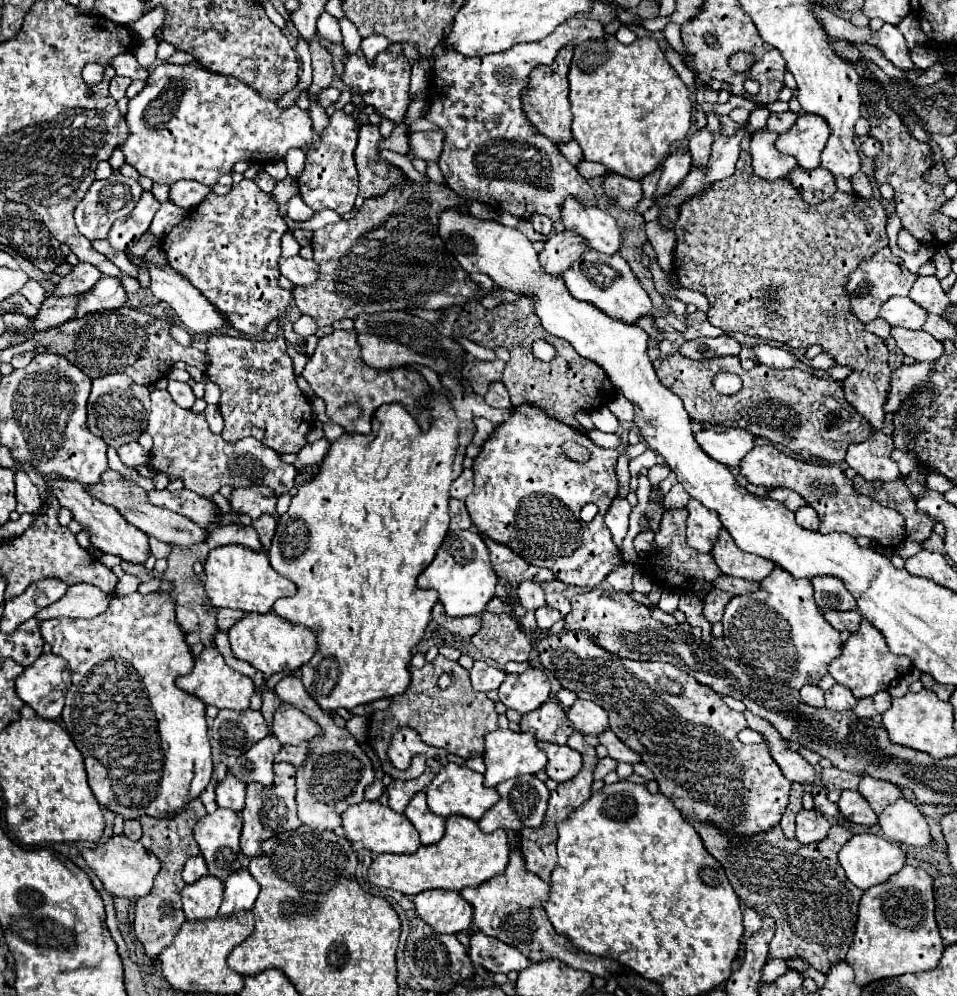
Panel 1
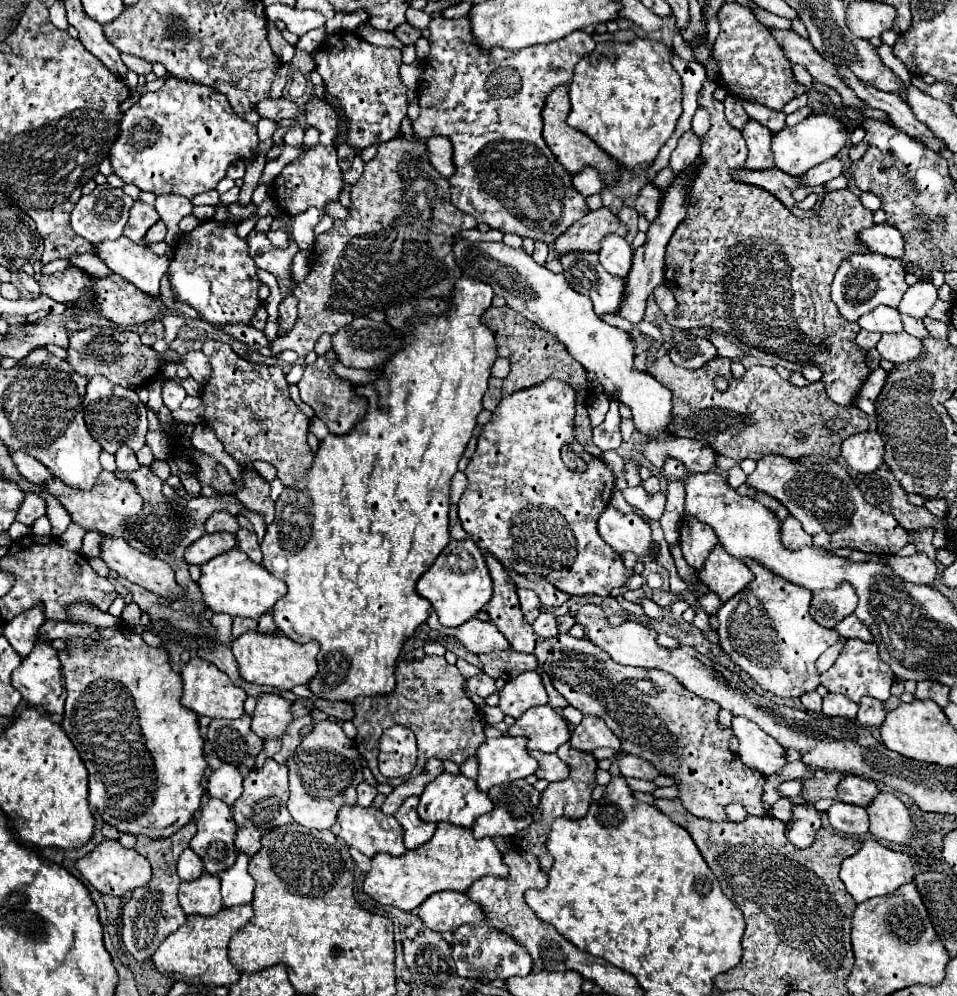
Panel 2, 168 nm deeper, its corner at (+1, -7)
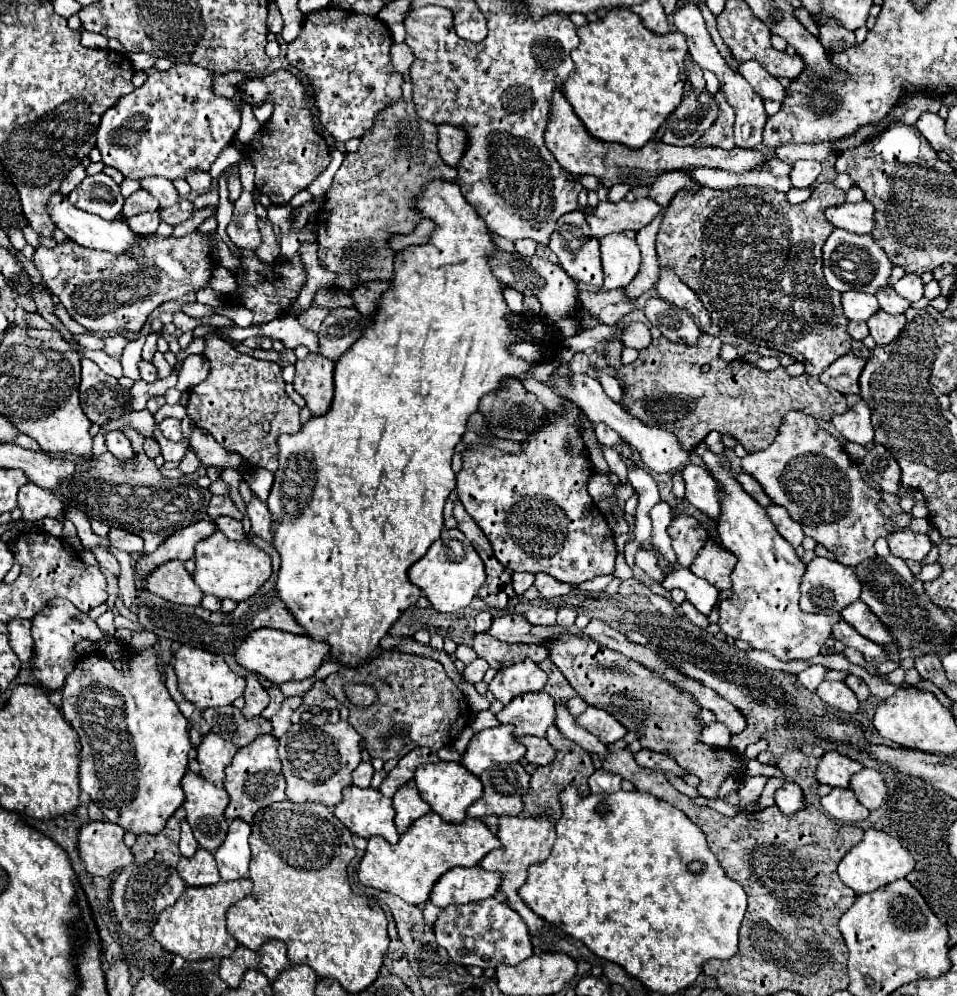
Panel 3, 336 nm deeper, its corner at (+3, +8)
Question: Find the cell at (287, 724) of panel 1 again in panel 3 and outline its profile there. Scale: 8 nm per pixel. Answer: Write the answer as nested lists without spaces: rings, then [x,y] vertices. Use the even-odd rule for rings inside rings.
[[[247,673],[245,681],[247,681],[247,687],[245,687],[245,695],[243,695],[245,697],[243,715],[245,715],[245,719],[253,719],[253,717],[261,715],[261,711],[269,705],[269,693],[253,673]]]

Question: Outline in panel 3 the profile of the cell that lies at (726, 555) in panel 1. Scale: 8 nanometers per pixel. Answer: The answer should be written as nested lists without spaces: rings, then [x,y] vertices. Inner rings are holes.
[[[707,539],[697,559],[693,561],[691,571],[697,577],[707,579],[715,589],[723,591],[723,589],[731,589],[731,571],[735,563],[737,563],[737,557],[733,557],[733,553],[723,549],[713,539]]]

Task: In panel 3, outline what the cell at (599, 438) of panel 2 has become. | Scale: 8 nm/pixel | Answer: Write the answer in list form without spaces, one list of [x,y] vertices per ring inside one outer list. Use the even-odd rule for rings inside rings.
[[[597,423],[595,425],[595,433],[597,433],[597,439],[599,443],[603,443],[605,447],[613,447],[615,443],[619,443],[619,433],[615,433],[609,425],[605,423]]]

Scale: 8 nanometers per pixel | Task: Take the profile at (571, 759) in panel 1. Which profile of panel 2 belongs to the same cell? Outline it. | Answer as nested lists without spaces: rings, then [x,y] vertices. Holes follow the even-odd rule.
[[[531,752],[531,756],[539,762],[539,768],[535,772],[537,778],[545,778],[547,782],[555,780],[567,780],[569,778],[569,768],[557,754],[543,754],[543,752]]]

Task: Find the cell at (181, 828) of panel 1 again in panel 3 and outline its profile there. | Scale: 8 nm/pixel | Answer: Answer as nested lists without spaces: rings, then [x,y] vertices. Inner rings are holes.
[[[171,817],[165,825],[165,829],[157,835],[149,835],[143,833],[137,837],[137,843],[133,845],[133,855],[135,855],[135,863],[129,865],[127,869],[123,869],[111,887],[111,901],[115,907],[115,915],[117,921],[121,925],[121,929],[131,935],[133,939],[141,941],[143,937],[147,937],[151,933],[151,929],[155,927],[157,917],[163,913],[163,909],[171,907],[179,895],[185,891],[183,879],[177,873],[177,861],[181,857],[179,853],[179,835],[181,835],[181,819]]]

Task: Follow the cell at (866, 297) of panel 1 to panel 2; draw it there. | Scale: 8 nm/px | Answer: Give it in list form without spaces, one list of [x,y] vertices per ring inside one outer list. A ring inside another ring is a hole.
[[[863,252],[863,254],[853,254],[849,256],[849,260],[843,260],[839,264],[835,280],[831,284],[831,300],[837,304],[843,318],[857,322],[863,314],[871,312],[881,304],[897,306],[907,288],[909,286],[905,284],[905,270],[901,262],[897,262],[897,258]]]

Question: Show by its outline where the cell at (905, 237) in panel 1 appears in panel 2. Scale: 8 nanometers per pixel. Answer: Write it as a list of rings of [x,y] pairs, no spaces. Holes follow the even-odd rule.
[[[873,224],[865,232],[857,234],[857,240],[865,244],[871,252],[899,258],[903,256],[903,236],[889,224]]]

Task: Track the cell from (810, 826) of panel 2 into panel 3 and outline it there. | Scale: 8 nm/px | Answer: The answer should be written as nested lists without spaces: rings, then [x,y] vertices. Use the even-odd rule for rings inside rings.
[[[785,781],[785,785],[775,793],[775,805],[781,809],[783,815],[795,815],[799,809],[805,807],[803,789],[793,781]]]

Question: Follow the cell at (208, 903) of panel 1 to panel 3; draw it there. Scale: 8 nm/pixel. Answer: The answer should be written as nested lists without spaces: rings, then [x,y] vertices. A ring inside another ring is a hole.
[[[199,849],[195,857],[185,859],[181,857],[177,863],[177,873],[185,881],[187,887],[207,887],[219,883],[219,871],[213,853]]]

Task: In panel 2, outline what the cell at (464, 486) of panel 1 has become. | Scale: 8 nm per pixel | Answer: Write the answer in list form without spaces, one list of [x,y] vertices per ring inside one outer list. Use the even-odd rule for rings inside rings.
[[[457,472],[453,476],[453,488],[451,488],[451,504],[457,504],[461,494],[465,492],[465,486],[467,486],[467,476],[463,472]]]

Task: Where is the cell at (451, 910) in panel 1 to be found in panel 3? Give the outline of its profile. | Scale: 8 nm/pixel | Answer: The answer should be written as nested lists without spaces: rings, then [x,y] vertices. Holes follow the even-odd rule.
[[[455,867],[447,871],[429,895],[429,903],[445,909],[447,905],[461,905],[493,897],[499,889],[499,873],[483,871],[477,867]]]

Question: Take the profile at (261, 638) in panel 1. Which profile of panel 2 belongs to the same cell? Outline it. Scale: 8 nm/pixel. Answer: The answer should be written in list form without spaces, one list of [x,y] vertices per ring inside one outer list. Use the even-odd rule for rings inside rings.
[[[247,632],[231,644],[233,656],[241,668],[241,676],[253,684],[265,684],[279,690],[291,690],[299,684],[307,684],[317,674],[317,652],[319,644],[315,640],[307,644],[297,644],[285,634],[259,634]]]

